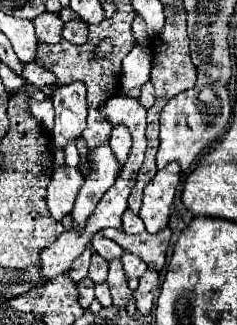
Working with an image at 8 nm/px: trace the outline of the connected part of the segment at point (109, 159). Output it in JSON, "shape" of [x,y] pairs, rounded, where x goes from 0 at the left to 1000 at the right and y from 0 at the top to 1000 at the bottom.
{"shape":[[[456,443],[405,455],[405,474],[380,474],[371,486],[388,505],[380,511],[388,535],[363,548],[354,572],[338,578],[312,646],[304,646],[321,695],[354,689],[354,671],[371,671],[371,658],[388,658],[414,615],[439,603],[439,585],[456,585],[456,572],[473,572],[473,554],[489,554],[489,535],[506,529],[506,498],[473,474],[473,455]]]}

